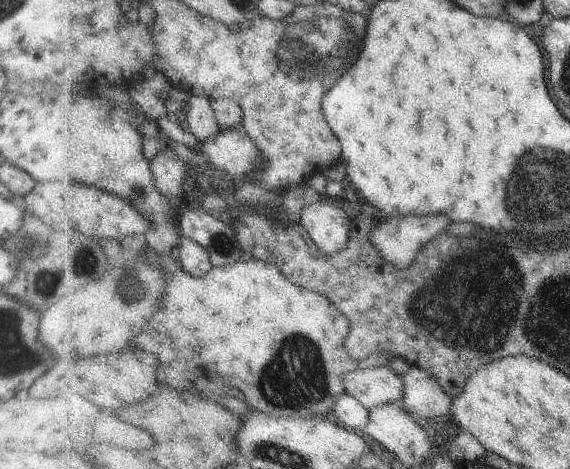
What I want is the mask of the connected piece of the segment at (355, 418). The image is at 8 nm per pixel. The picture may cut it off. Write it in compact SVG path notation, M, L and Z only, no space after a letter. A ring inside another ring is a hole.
M346 393L346 395L338 401L338 407L333 409L329 417L334 422L340 423L340 425L350 427L350 429L354 429L354 431L360 431L370 423L372 409L364 405L358 397Z

